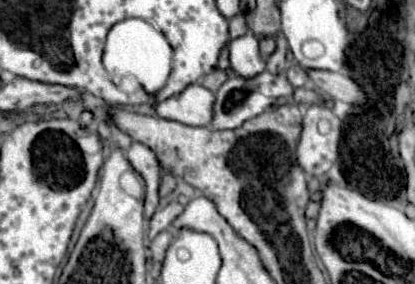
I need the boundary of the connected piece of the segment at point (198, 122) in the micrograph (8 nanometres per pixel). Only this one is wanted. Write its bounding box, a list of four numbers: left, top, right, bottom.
[155,84,215,126]

